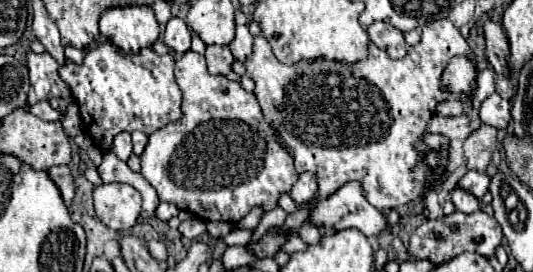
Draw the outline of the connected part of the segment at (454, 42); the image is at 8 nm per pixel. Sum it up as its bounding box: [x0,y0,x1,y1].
[246,19,474,211]

